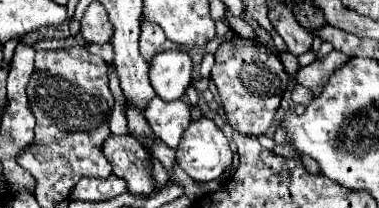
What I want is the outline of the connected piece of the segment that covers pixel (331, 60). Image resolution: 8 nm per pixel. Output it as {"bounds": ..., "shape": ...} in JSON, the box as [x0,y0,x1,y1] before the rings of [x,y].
{"bounds":[296,51,350,95],"shape":[[[330,51],[326,57],[320,57],[320,59],[316,59],[314,63],[302,67],[302,69],[298,71],[296,79],[298,79],[300,85],[310,87],[310,89],[314,91],[314,95],[320,95],[322,89],[324,89],[324,85],[326,85],[328,79],[330,79],[330,75],[332,75],[340,65],[344,65],[348,59],[350,59],[350,57],[344,55],[344,53],[340,53],[340,51]]]}

